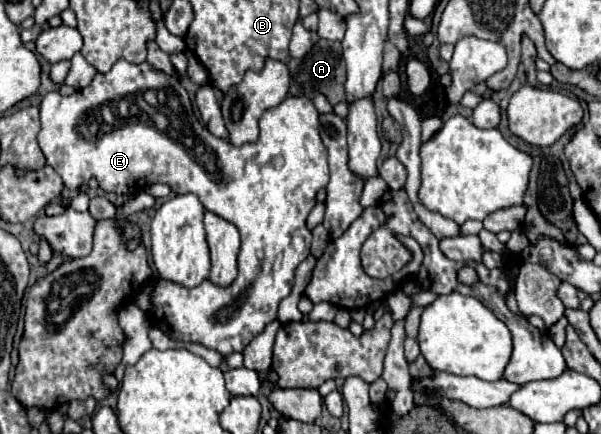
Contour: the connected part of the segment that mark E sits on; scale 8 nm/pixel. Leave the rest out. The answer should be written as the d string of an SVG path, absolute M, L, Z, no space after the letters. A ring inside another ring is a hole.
M117 60L113 64L113 68L105 74L95 74L93 82L83 88L83 90L77 90L75 94L71 96L61 96L59 92L49 92L43 102L41 102L41 132L37 136L37 142L39 142L39 148L41 152L45 154L45 160L47 164L63 178L63 184L65 188L69 188L71 192L77 192L81 188L87 186L87 182L91 178L97 178L99 182L99 188L105 190L105 192L113 192L113 194L137 194L141 192L141 186L149 186L149 184L155 184L155 182L163 182L167 184L173 194L189 194L193 192L195 196L199 196L201 204L219 214L221 218L227 218L231 224L237 226L237 230L241 232L241 252L239 252L239 274L237 278L233 280L231 286L227 288L221 288L217 284L213 284L211 280L205 280L203 284L199 284L197 288L183 288L175 282L169 282L169 280L159 280L155 290L151 292L151 312L149 312L149 318L153 322L153 326L157 326L159 330L163 330L171 340L177 340L177 342L195 342L195 344L201 344L205 348L213 348L217 350L223 358L227 358L229 354L233 352L243 352L245 346L271 322L277 318L277 306L279 302L291 292L293 288L293 282L295 282L295 270L297 266L309 256L309 246L311 246L311 232L307 230L305 226L305 220L309 216L309 212L313 210L315 206L315 194L319 188L323 188L327 182L329 182L329 168L327 168L327 148L323 146L321 138L319 138L319 112L315 110L313 102L307 98L307 96L287 96L279 106L275 108L269 108L263 112L261 116L261 134L259 134L259 140L257 142L251 142L251 144L243 144L243 146L233 146L231 142L227 140L221 140L221 138L215 138L193 114L193 108L191 108L191 100L189 100L189 94L187 90L181 86L181 82L175 78L175 76L167 76L159 70L151 70L151 66L147 62L141 62L141 64L131 64L127 60Z

